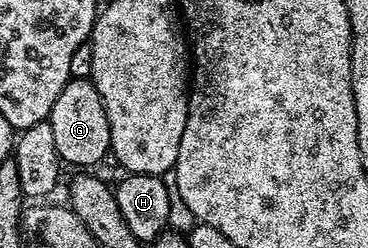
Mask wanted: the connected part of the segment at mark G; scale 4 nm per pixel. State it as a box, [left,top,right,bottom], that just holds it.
[48,79,111,169]

